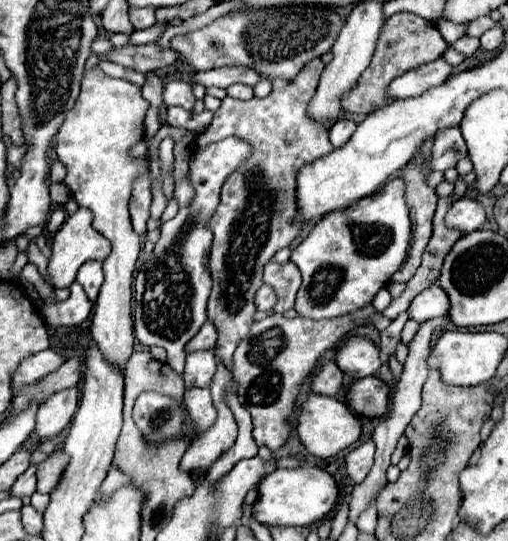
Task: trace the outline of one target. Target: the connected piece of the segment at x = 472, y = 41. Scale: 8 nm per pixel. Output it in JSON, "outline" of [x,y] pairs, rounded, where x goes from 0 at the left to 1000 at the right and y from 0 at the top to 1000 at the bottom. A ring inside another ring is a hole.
{"outline":[[[909,65],[898,79],[894,79],[894,87],[909,98],[909,102],[917,102],[917,105],[925,105],[941,87],[945,87],[945,76],[937,72],[937,68],[925,68],[925,65]]]}

